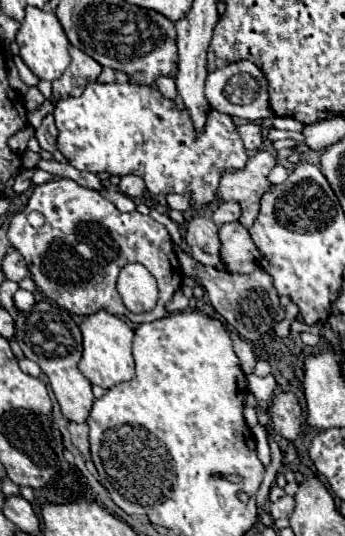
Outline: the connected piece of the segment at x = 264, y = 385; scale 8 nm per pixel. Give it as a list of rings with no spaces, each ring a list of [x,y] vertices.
[[[250,374],[250,376],[248,376],[248,390],[256,396],[256,400],[260,402],[260,406],[262,406],[264,410],[268,410],[270,400],[272,400],[276,388],[278,388],[278,384],[276,384],[276,380],[274,380],[272,374],[268,374],[268,376],[264,376],[264,378],[260,378],[260,376],[256,376],[256,374]]]

